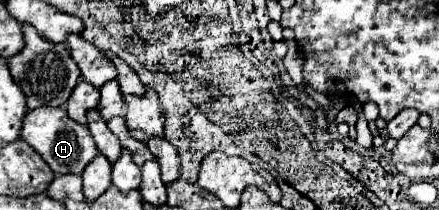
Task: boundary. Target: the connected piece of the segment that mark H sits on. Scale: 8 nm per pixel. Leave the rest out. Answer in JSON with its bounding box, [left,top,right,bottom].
[21,107,99,175]

